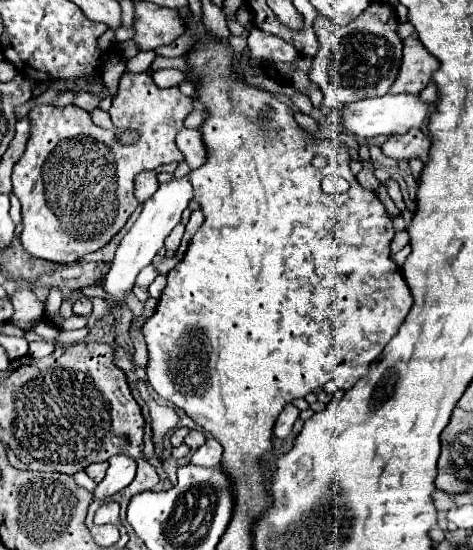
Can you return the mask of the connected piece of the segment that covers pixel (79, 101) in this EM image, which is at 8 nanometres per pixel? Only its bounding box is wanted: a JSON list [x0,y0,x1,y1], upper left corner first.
[74,88,108,112]

